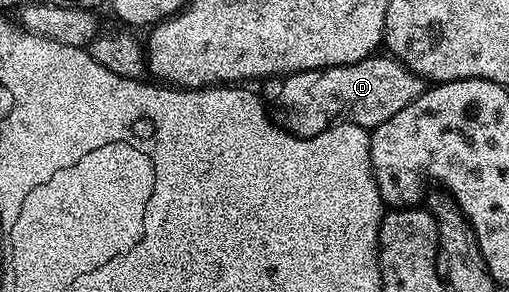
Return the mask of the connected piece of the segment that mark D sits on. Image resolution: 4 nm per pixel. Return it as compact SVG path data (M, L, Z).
M371 55L360 62L346 66L324 67L322 70L299 71L297 74L282 78L276 77L276 87L280 87L280 95L267 95L267 100L281 106L291 105L281 124L285 130L300 138L307 138L309 133L324 132L326 128L333 126L339 117L344 116L349 122L356 123L371 131L383 121L388 121L390 117L394 117L399 110L416 100L426 89L425 80L418 78L400 60L389 55L378 56Z

